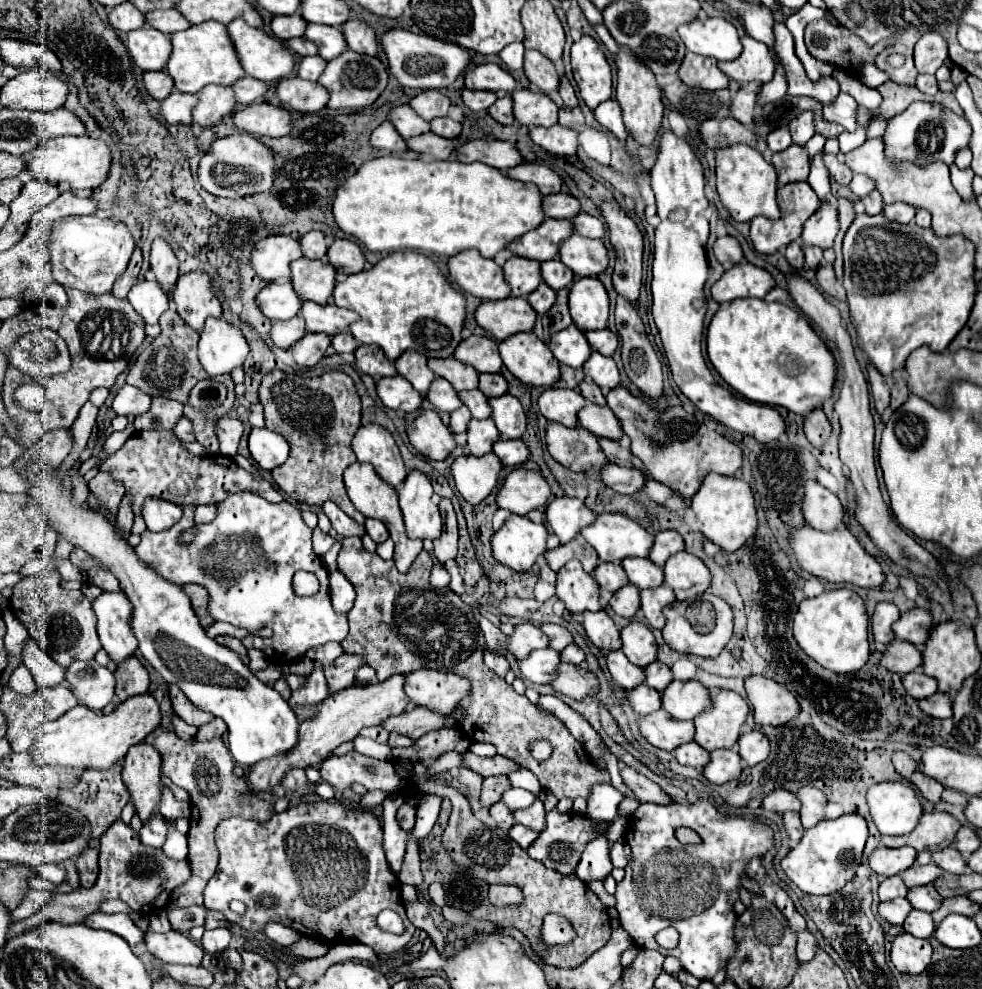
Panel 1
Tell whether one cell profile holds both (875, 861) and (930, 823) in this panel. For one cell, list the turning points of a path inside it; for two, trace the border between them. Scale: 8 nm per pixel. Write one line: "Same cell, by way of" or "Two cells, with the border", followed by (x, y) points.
Two cells, with the border (882, 845), (885, 845), (889, 848), (911, 847), (914, 848), (918, 853)

